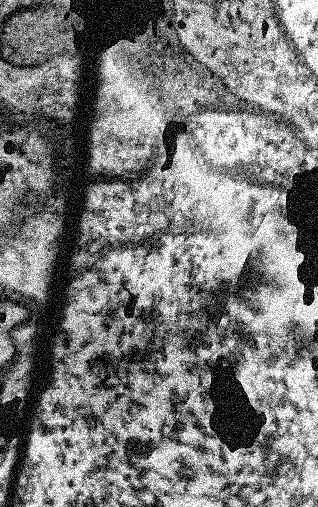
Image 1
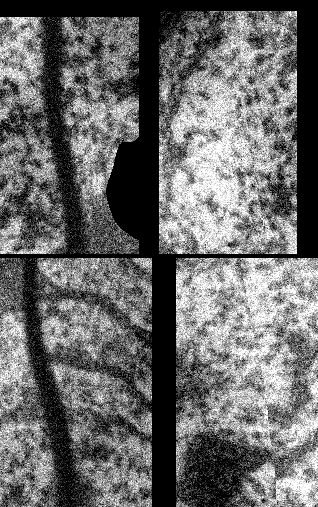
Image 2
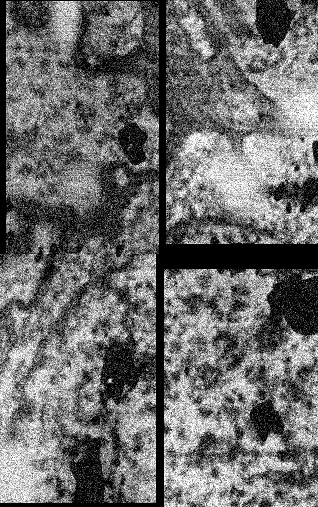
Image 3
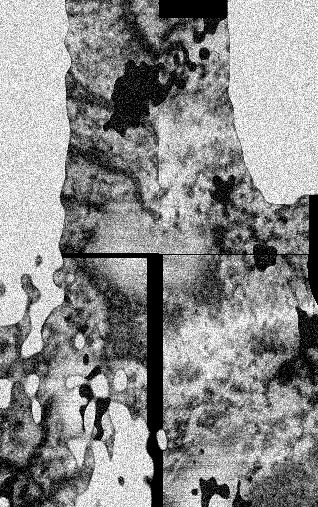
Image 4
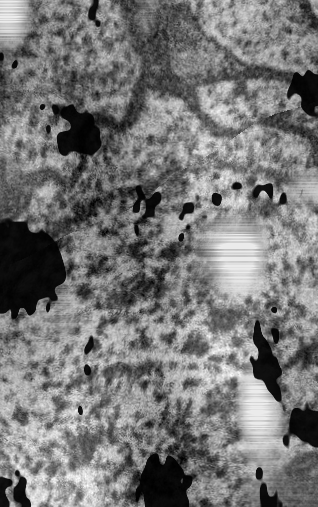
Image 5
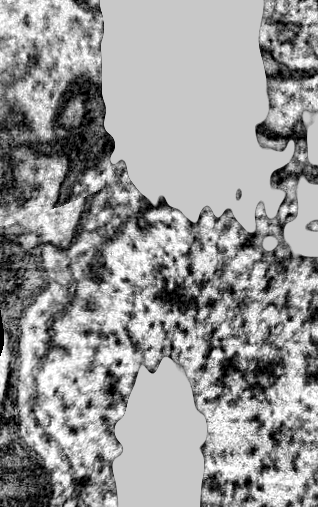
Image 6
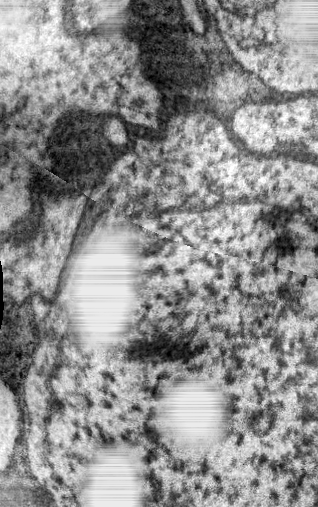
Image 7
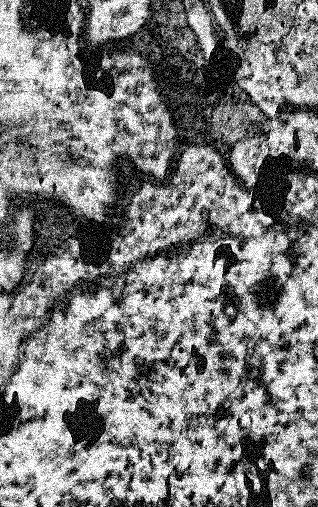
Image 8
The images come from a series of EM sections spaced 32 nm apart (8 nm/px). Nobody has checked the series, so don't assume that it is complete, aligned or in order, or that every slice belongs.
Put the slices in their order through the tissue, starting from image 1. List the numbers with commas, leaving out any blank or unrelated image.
1, 4, 5, 2, 8, 3, 7, 6

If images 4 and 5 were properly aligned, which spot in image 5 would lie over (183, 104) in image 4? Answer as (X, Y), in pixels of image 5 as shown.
(68, 302)

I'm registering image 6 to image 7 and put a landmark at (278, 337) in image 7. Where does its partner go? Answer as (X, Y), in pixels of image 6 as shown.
(289, 290)

